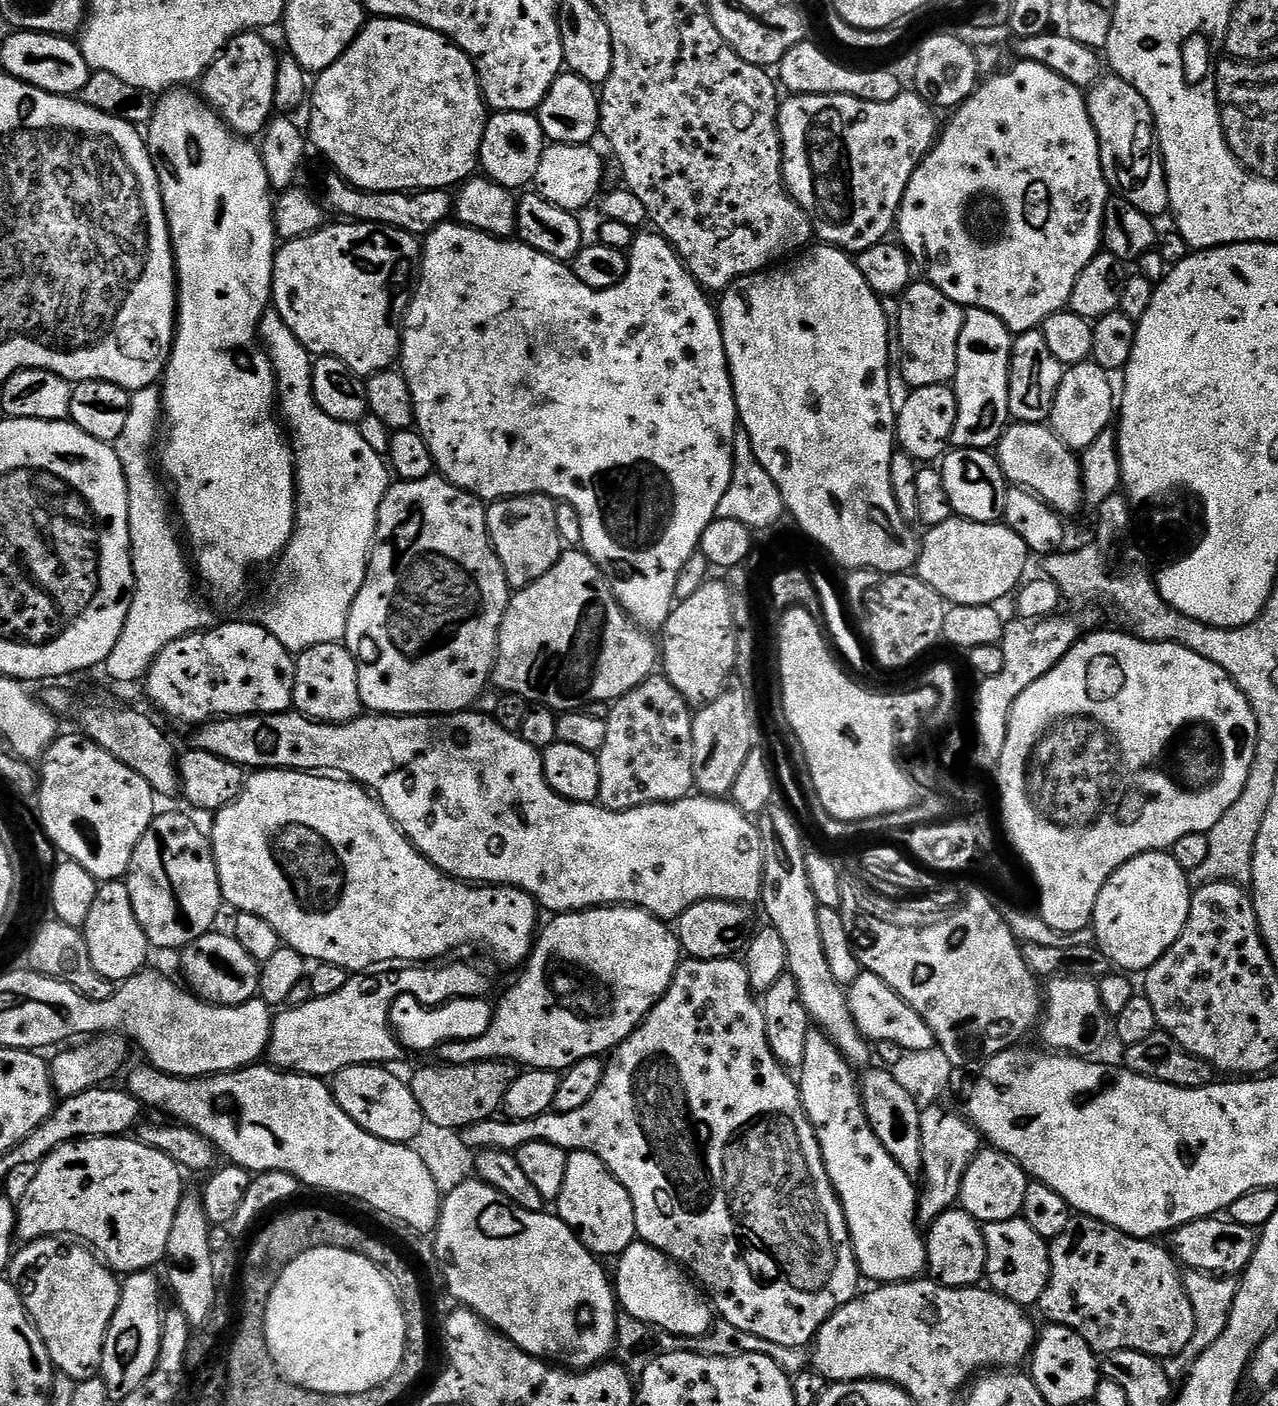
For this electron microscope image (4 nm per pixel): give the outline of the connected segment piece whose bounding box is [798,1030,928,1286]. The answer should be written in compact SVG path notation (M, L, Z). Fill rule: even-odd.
M810 1030L806 1034L806 1054L802 1054L802 1066L798 1070L800 1101L818 1138L826 1174L840 1199L860 1275L865 1281L873 1280L871 1283L876 1286L919 1280L928 1267L928 1246L922 1228L920 1232L916 1225L918 1188L912 1185L915 1184L913 1177L907 1176L900 1163L888 1153L886 1146L878 1142L860 1101L858 1076L852 1072L855 1072L853 1065L848 1063L836 1043L825 1032Z

